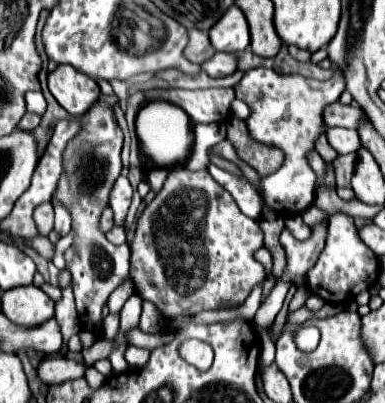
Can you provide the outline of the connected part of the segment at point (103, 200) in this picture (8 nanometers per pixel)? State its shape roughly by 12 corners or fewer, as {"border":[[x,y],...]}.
{"border":[[101,99],[79,117],[53,191],[71,213],[79,321],[97,335],[129,276],[99,229],[123,133]]}

